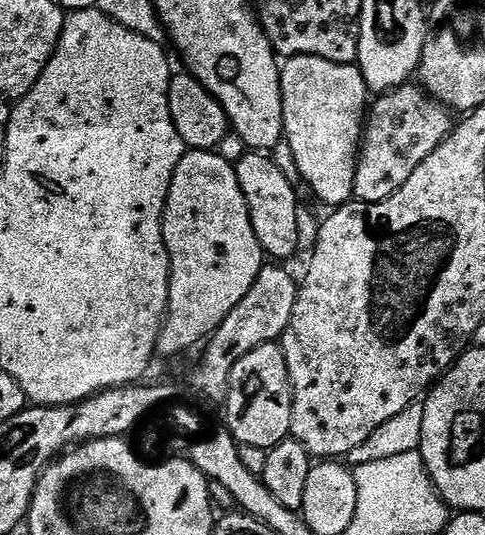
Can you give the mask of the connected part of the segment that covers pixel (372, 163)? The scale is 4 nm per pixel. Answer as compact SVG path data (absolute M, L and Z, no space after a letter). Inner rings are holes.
M407 83L373 98L364 121L354 180L354 197L380 203L408 183L412 171L444 143L456 121L451 110L431 97L421 84Z

